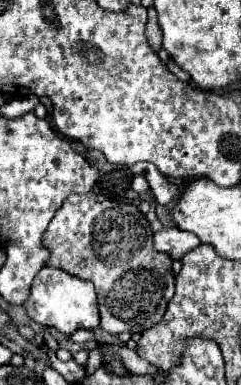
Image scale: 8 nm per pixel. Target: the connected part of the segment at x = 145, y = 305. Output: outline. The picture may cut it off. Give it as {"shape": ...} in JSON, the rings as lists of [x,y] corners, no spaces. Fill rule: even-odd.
{"shape":[[[87,193],[87,195],[71,195],[51,219],[47,227],[43,245],[51,249],[51,261],[47,265],[63,269],[79,279],[87,279],[97,289],[99,309],[101,309],[101,331],[111,335],[129,331],[141,333],[143,329],[155,325],[163,319],[163,313],[173,297],[175,289],[175,275],[171,271],[171,257],[167,253],[159,253],[153,247],[153,231],[145,215],[129,203],[117,203],[107,197]]]}

